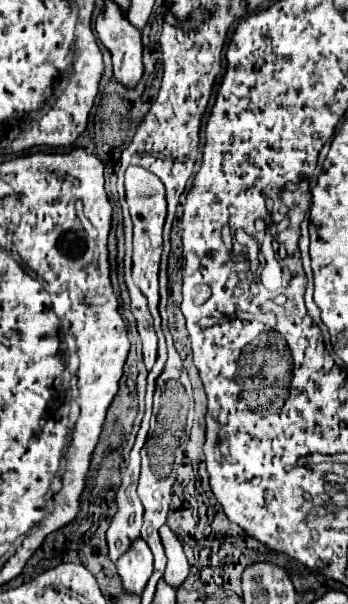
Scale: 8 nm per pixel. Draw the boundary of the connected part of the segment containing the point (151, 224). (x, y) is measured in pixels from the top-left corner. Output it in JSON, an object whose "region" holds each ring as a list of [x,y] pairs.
{"region":[[[129,167],[125,171],[125,191],[127,203],[131,209],[133,219],[133,281],[143,291],[149,301],[149,311],[155,319],[155,331],[161,331],[161,317],[159,317],[159,261],[163,253],[163,223],[167,215],[167,201],[165,201],[165,187],[157,175],[143,167]]]}

